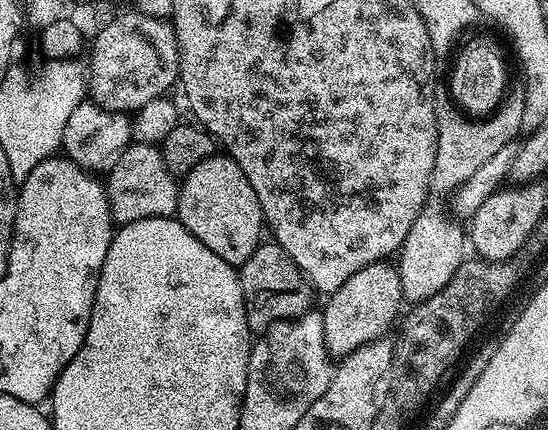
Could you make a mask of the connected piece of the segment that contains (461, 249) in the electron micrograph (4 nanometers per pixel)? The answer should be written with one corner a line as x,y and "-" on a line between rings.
438,82
434,85
434,113
438,131
436,160
430,175
430,196
434,198
427,199
423,204
416,222
412,222
412,230
408,230
408,238
404,238
396,256
402,298
411,305
421,304
423,300
432,298
432,294
444,290
468,252
468,236
463,225
461,228
448,208
446,213
445,206
434,199
436,196
449,197
456,193
461,184
468,182
468,178
472,178
472,174
476,174
476,170
480,170
480,166
484,166
484,162
488,162
488,158
492,158
492,154
500,150
500,146
511,143
515,139
514,135
523,131
525,87
515,86
509,93
505,107
494,110
487,123
479,123
456,114
446,89
445,83

